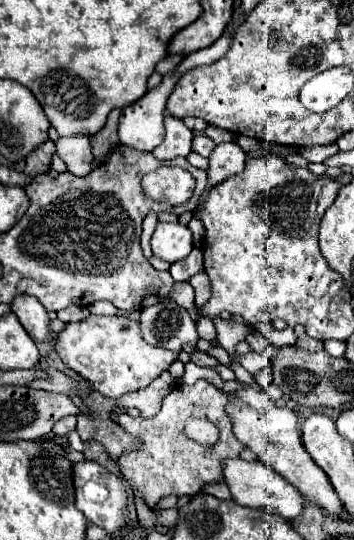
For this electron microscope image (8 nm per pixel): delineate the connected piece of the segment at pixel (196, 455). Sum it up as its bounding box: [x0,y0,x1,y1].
[116,380,244,506]

